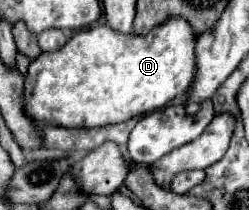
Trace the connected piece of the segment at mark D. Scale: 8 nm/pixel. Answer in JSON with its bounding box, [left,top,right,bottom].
[24,17,196,129]

